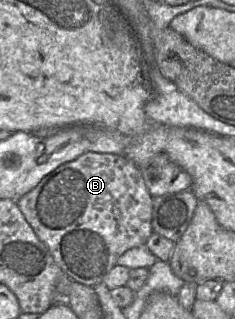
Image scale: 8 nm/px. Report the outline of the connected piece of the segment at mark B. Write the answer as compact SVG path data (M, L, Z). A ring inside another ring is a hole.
M86 152L76 159L60 165L54 171L46 175L28 193L16 200L17 206L28 224L32 227L37 238L47 247L54 262L72 282L86 286L95 287L102 282L102 279L116 265L117 259L127 250L142 246L152 234L152 210L153 198L147 190L142 170L125 155L112 153Z

